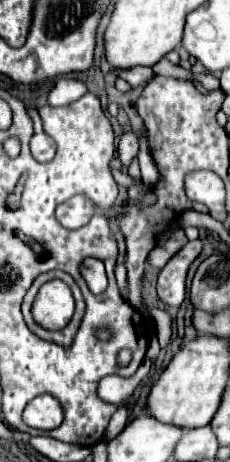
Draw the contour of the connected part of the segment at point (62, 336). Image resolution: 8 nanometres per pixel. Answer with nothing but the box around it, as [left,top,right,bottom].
[23,298,81,346]

